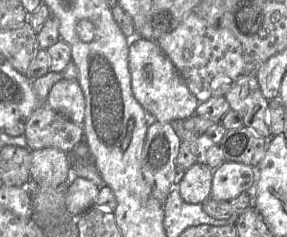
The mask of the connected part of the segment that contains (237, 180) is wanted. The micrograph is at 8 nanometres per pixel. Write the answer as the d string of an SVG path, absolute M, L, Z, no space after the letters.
M224 161L213 171L210 197L218 201L230 201L243 192L252 192L255 175L254 167Z

